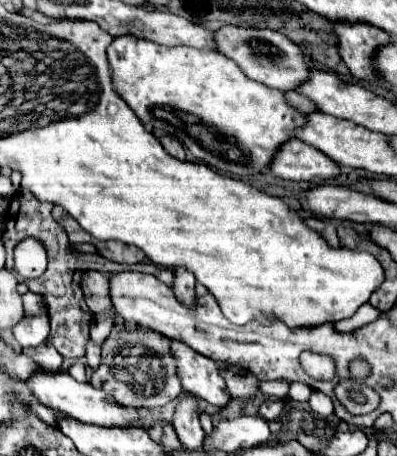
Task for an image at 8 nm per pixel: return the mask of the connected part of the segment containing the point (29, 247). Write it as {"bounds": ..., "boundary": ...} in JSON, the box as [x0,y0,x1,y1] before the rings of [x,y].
{"bounds":[14,239,46,279],"boundary":[[[24,239],[14,247],[14,271],[26,279],[38,279],[44,273],[46,251],[38,239]]]}

